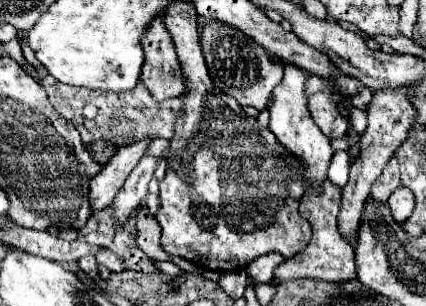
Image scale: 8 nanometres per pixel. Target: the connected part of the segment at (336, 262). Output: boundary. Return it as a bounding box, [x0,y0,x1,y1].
[274,179,356,283]

